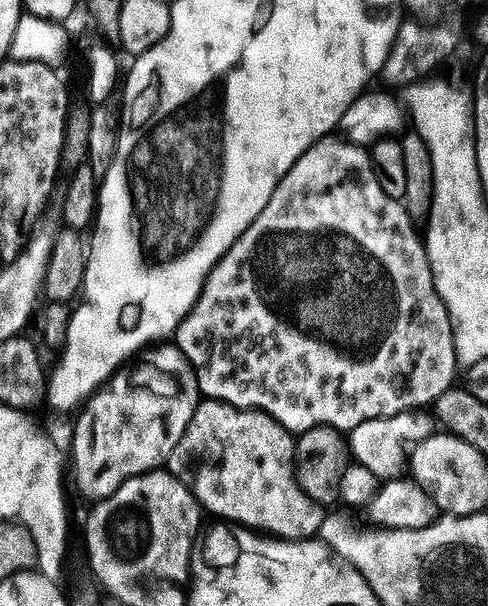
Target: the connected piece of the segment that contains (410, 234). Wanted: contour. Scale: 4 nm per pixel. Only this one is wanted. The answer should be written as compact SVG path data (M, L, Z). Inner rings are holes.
M327 135L314 145L310 145L308 151L304 151L304 155L300 155L300 159L296 159L296 163L292 163L290 170L280 179L276 191L272 191L268 203L264 203L264 211L260 211L260 215L256 215L256 219L252 219L250 226L234 240L229 251L212 266L210 274L206 276L206 281L202 284L198 298L194 301L194 305L186 312L182 322L178 324L177 329L172 334L173 344L177 345L178 349L186 356L186 360L189 361L190 367L194 371L194 377L198 380L199 394L211 401L223 401L229 405L235 405L237 409L260 409L263 413L267 413L269 417L275 417L283 427L295 435L308 431L317 425L330 425L334 429L349 431L368 419L391 417L397 413L414 411L419 407L429 406L443 391L455 384L454 369L456 370L457 361L454 355L454 332L452 331L450 316L440 299L440 295L434 289L434 280L432 279L430 264L426 258L425 244L420 238L419 230L417 233L414 229L417 229L415 222L411 221L406 212L405 204L402 201L393 201L391 197L384 195L384 190L380 188L380 183L376 179L374 162L371 161L369 152L363 146L353 145L353 143L338 135Z

